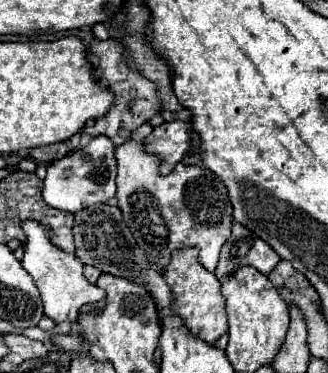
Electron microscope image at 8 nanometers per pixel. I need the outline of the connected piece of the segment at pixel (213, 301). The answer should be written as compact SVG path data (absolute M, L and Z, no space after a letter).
M182 247L170 255L170 263L164 271L166 283L174 293L174 311L182 317L182 321L198 335L200 339L214 345L214 341L228 331L228 317L226 317L226 299L220 293L220 281L214 273L206 271L198 261L196 247Z

